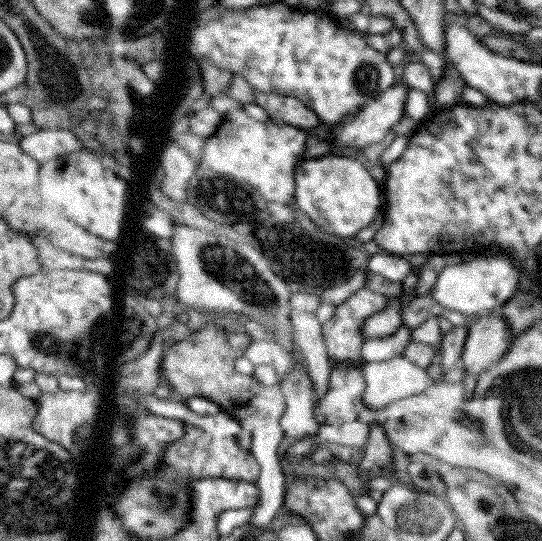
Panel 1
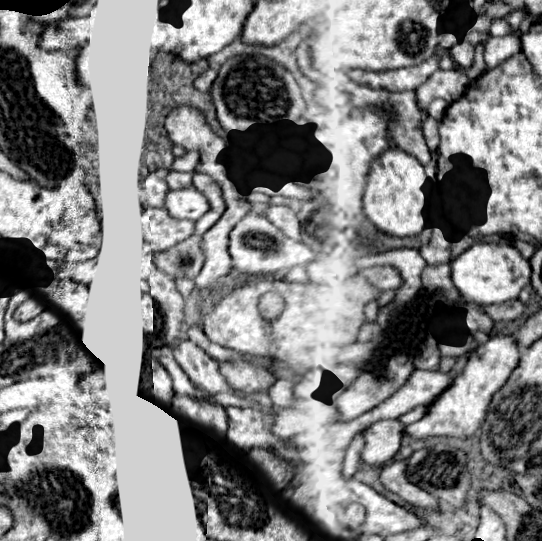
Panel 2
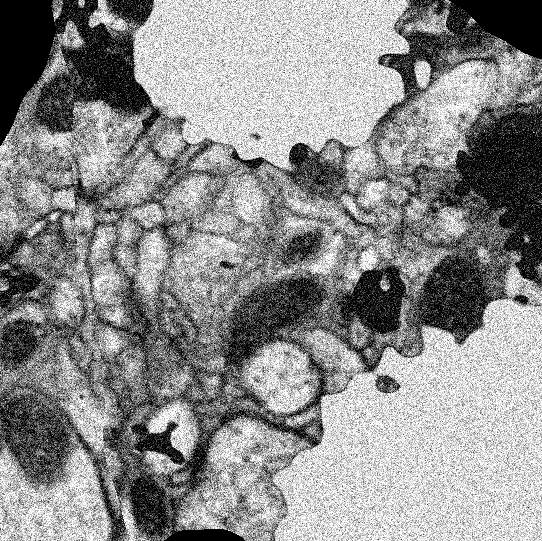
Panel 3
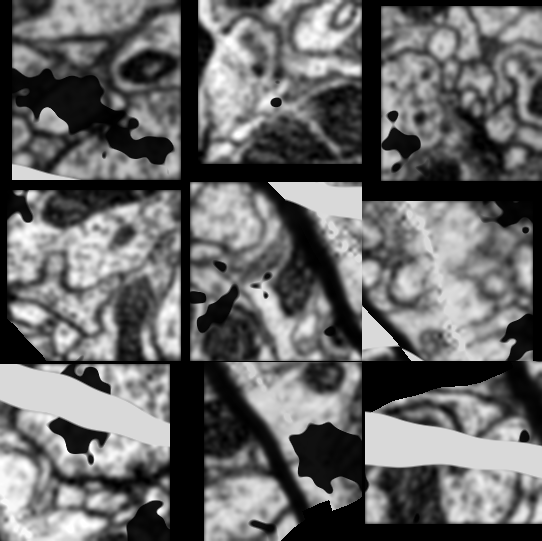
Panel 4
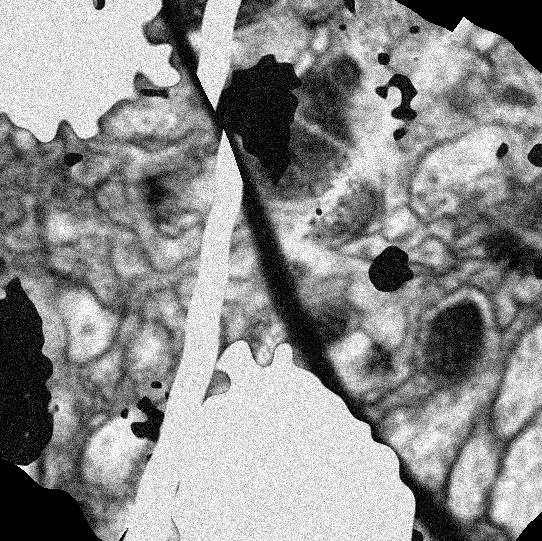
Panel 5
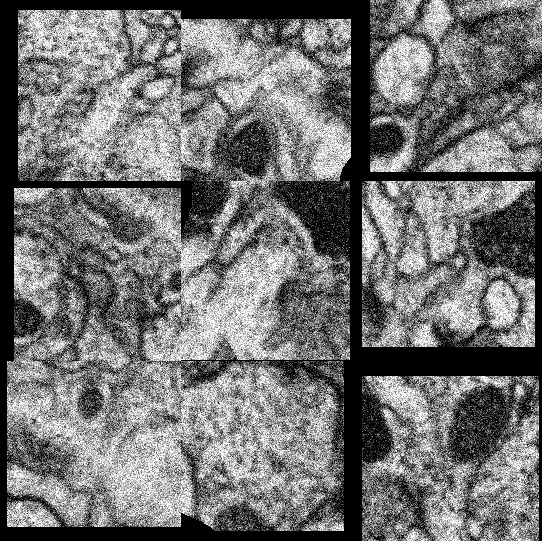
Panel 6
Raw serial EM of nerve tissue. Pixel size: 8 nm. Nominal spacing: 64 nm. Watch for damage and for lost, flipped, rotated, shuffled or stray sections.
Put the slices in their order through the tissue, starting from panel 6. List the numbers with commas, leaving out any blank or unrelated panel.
6, 2, 3, 4, 5, 1

